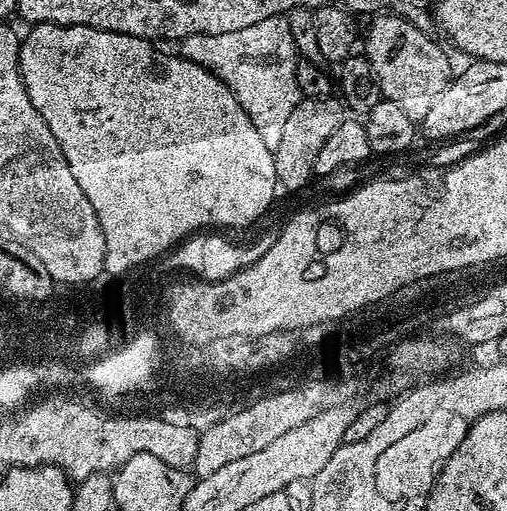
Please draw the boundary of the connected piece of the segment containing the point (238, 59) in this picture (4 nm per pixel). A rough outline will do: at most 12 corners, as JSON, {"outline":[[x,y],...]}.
{"outline":[[286,17],[181,39],[280,145],[302,99]]}

